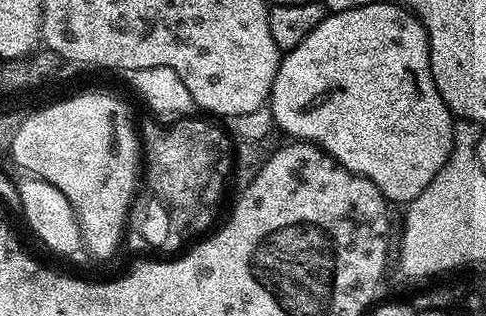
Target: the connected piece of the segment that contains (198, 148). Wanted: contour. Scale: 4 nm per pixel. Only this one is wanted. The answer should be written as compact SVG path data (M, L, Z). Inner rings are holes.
M182 117L161 127L157 118L139 121L138 131L142 148L142 171L147 190L167 209L170 219L169 246L179 245L184 237L205 234L216 213L224 181L232 171L232 141L220 126Z

